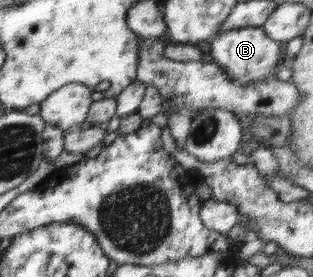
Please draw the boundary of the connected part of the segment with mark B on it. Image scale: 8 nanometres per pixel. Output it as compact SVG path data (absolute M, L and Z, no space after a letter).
M262 26L236 28L212 37L208 59L222 66L228 78L240 84L250 84L256 80L268 80L268 75L272 75L270 71L276 69L276 65L280 63L282 44L280 41L274 41Z

